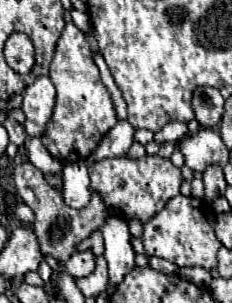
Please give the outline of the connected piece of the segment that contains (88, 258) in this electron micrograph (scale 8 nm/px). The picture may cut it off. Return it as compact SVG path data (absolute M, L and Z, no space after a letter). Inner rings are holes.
M82 251L78 255L74 255L68 263L66 263L66 273L70 273L72 277L86 277L94 271L94 253L92 251Z

